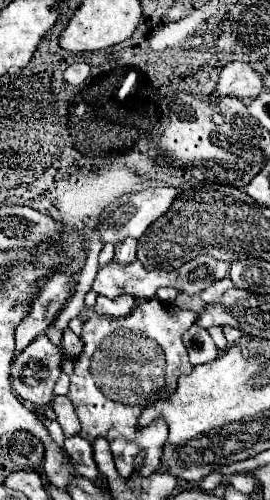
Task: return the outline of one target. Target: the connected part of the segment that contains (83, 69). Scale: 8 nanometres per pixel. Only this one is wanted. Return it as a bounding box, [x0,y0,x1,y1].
[64,62,90,84]

